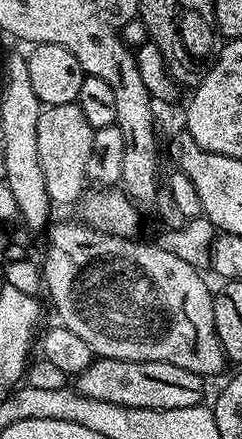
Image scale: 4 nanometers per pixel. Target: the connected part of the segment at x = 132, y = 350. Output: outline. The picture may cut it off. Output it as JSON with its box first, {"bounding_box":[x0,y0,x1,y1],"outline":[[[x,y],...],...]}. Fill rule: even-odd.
{"bounding_box":[41,223,225,378],"outline":[[[86,223],[79,224],[55,224],[50,225],[46,233],[47,244],[51,249],[47,252],[47,257],[41,260],[41,273],[45,283],[45,292],[51,295],[51,304],[55,307],[55,312],[59,315],[58,323],[62,327],[73,330],[77,338],[81,338],[91,347],[92,353],[99,358],[117,358],[118,360],[160,360],[169,362],[173,366],[181,366],[185,370],[193,370],[193,374],[210,378],[222,370],[225,365],[223,347],[217,338],[217,330],[213,322],[213,302],[211,301],[213,292],[202,280],[200,269],[189,266],[189,262],[181,262],[177,254],[169,254],[169,250],[160,248],[158,243],[138,244],[138,239],[123,239],[109,233],[100,232],[96,228],[88,226]]]}

